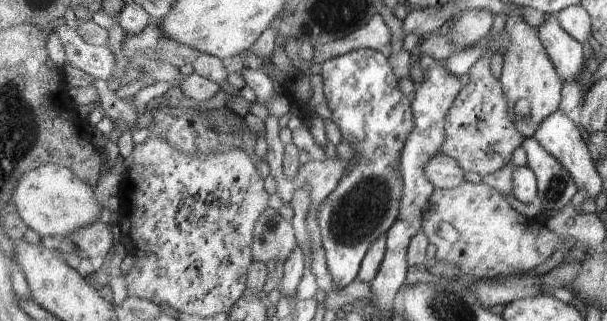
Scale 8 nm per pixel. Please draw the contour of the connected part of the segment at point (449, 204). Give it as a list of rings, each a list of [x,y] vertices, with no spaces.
[[[462,182],[454,189],[437,189],[431,198],[431,208],[425,216],[425,229],[430,244],[436,247],[435,257],[459,268],[459,272],[483,280],[502,279],[507,276],[519,276],[533,270],[559,249],[562,236],[553,232],[545,222],[517,212],[507,198],[495,188],[484,183]]]

